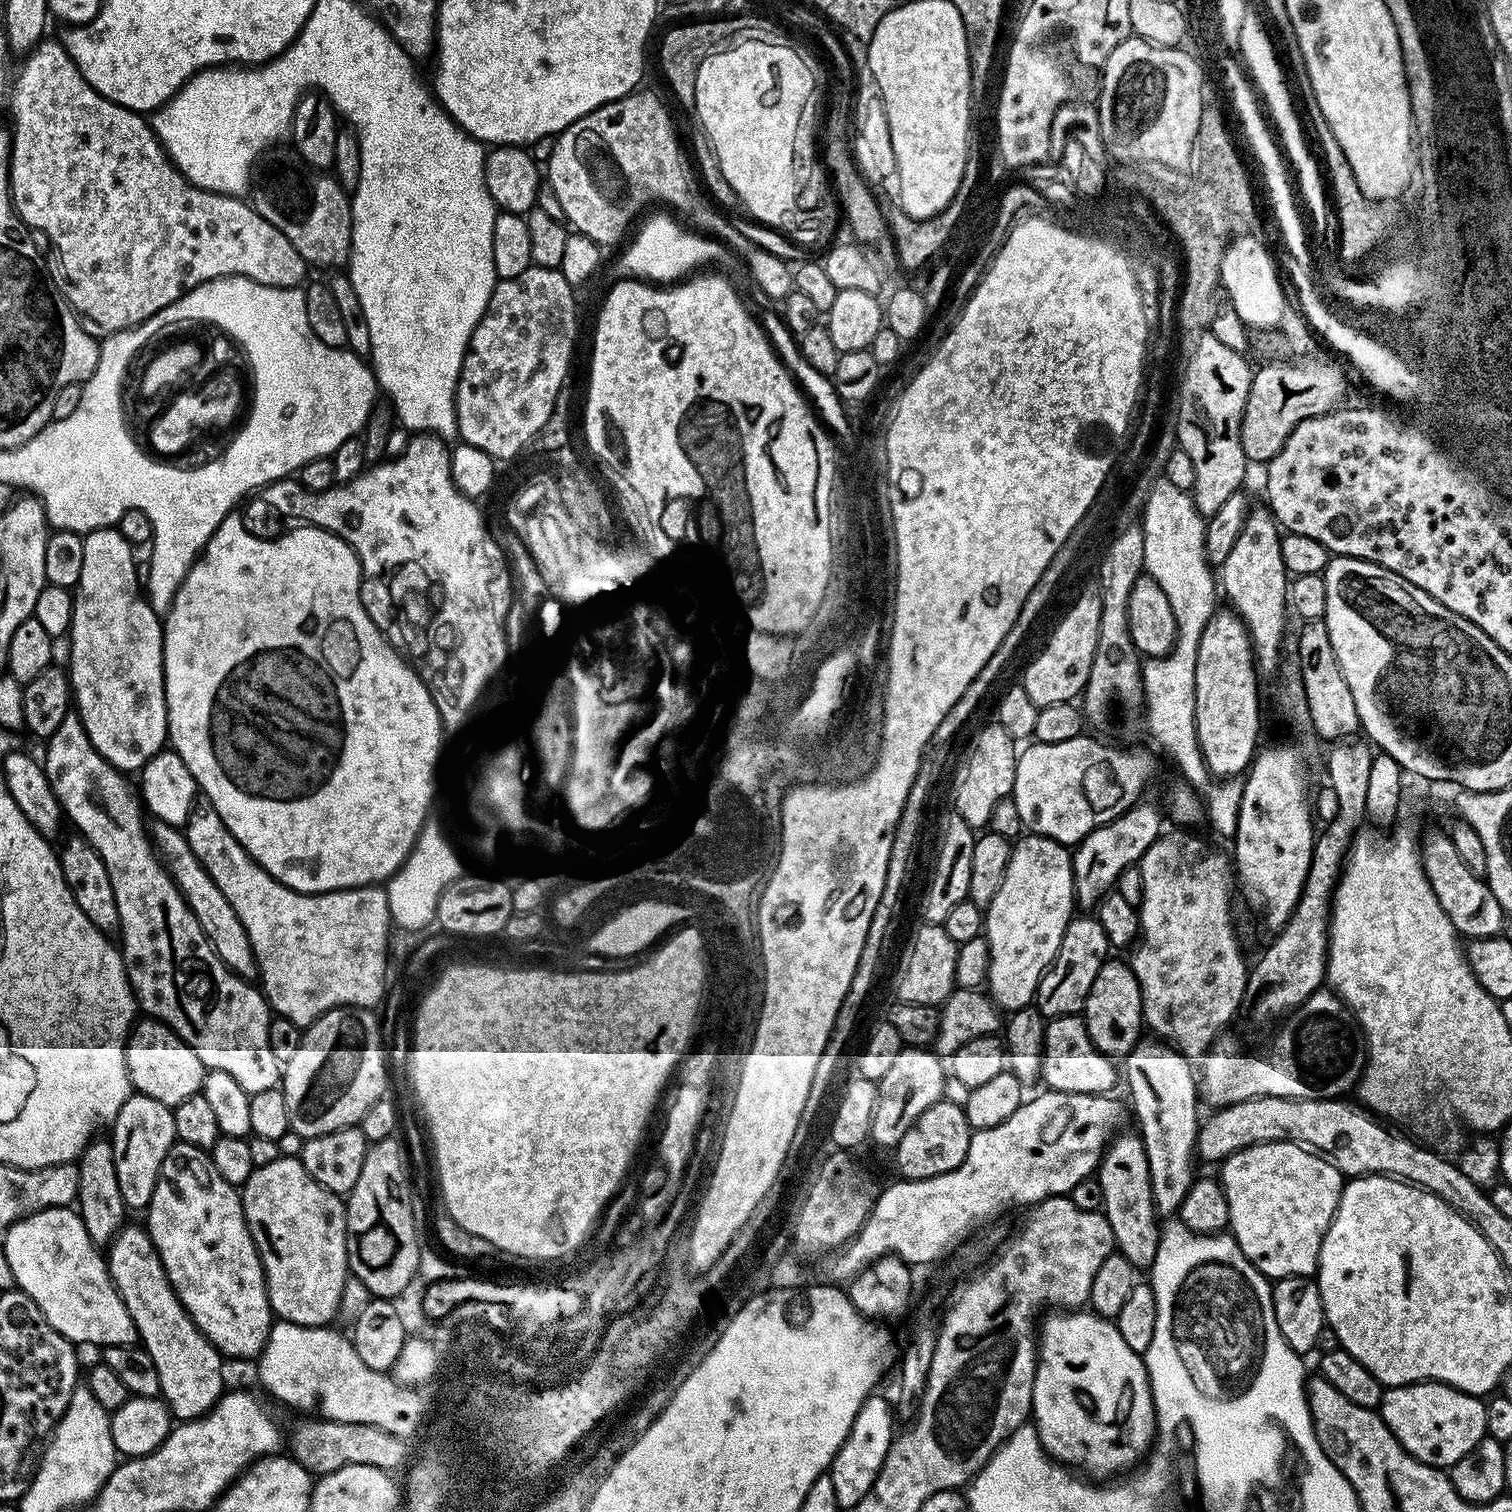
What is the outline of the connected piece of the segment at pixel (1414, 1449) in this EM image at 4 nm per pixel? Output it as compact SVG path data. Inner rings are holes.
M1421 1382L1398 1384L1385 1391L1379 1406L1381 1418L1414 1458L1441 1470L1451 1469L1486 1436L1485 1401L1449 1384Z

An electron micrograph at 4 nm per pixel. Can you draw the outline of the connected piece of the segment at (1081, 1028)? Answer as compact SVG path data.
M1083 1015L1074 1016L1054 1016L1045 1023L1044 1026L1044 1046L1040 1057L1040 1080L1043 1081L1051 1091L1069 1092L1070 1094L1094 1094L1102 1096L1113 1091L1112 1087L1118 1080L1118 1068L1114 1065L1113 1057L1102 1054L1088 1036L1088 1031L1084 1025Z

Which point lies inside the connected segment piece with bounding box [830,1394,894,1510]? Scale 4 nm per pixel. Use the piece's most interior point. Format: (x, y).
(855, 1468)

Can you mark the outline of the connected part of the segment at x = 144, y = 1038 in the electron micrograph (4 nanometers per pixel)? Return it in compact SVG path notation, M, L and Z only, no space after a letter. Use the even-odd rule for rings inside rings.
M144 1018L128 1034L126 1070L133 1089L139 1095L149 1096L158 1102L175 1106L186 1102L186 1098L197 1095L204 1087L206 1069L204 1063L186 1046L182 1038L161 1020Z

